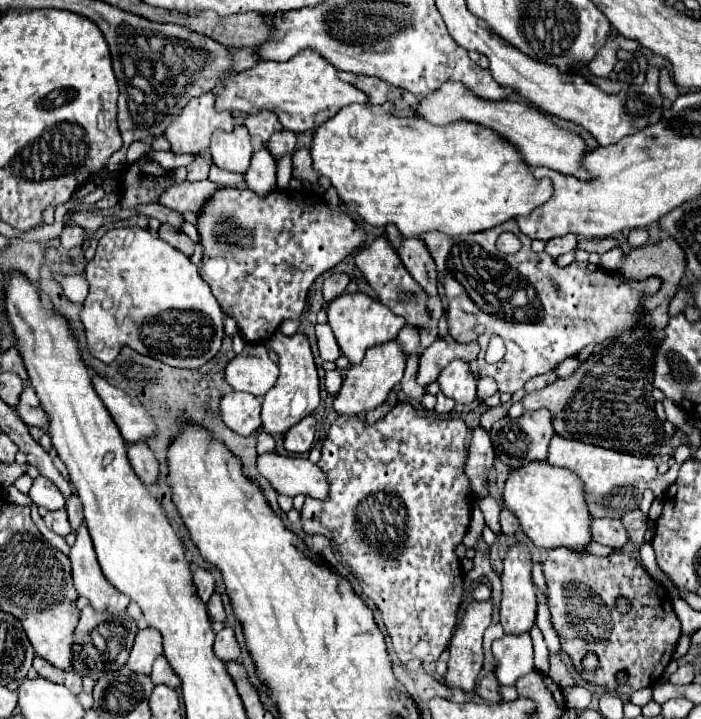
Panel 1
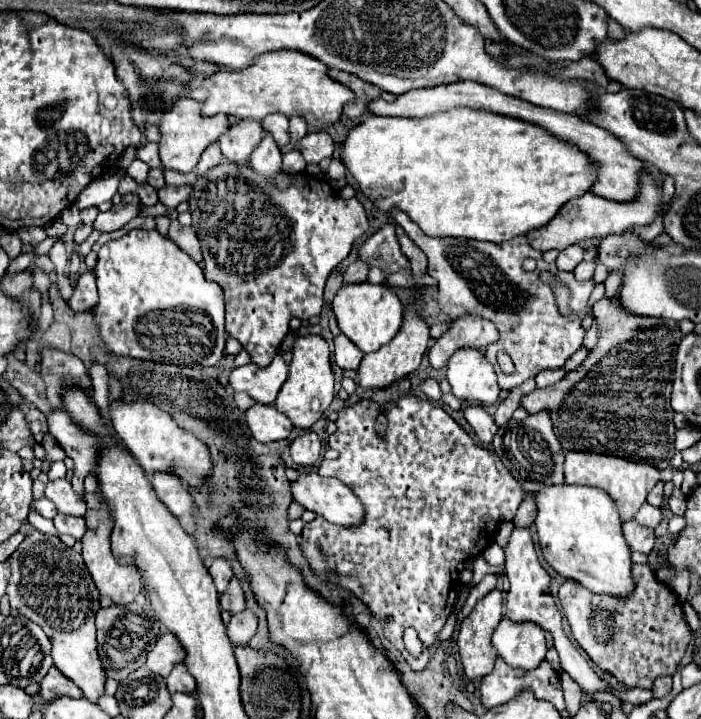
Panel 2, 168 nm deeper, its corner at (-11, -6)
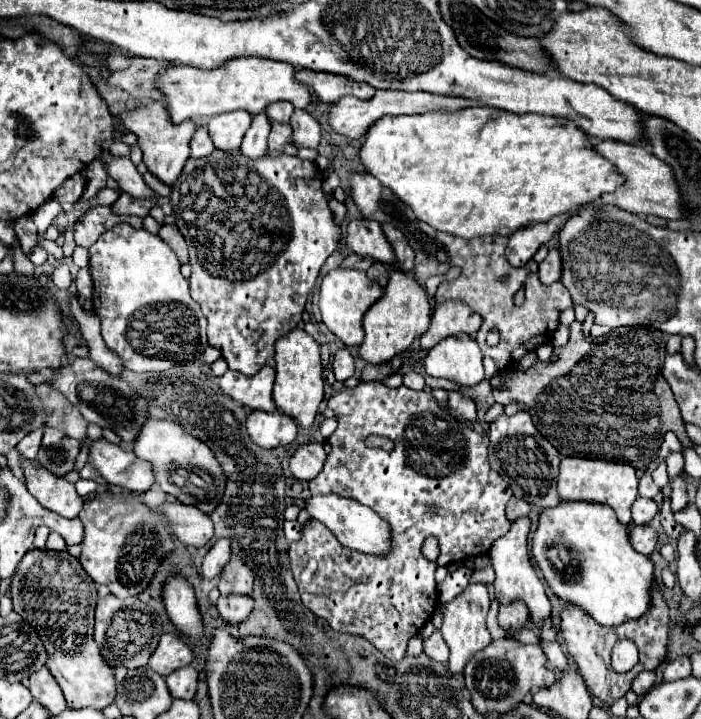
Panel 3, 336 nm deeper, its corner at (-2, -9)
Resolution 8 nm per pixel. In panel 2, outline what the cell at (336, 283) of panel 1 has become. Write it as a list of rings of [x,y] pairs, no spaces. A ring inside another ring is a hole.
[[[356,260],[356,262],[352,262],[352,264],[346,268],[346,272],[344,272],[344,282],[346,282],[346,284],[366,282],[366,278],[368,278],[368,270],[370,270],[370,266],[368,266],[366,262]]]

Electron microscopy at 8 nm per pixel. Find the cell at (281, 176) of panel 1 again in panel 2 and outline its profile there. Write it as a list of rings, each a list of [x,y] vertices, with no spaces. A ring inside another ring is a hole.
[[[298,150],[286,152],[284,154],[284,166],[282,166],[282,170],[286,174],[300,174],[300,172],[304,172],[306,170],[306,162],[304,162],[302,154]]]

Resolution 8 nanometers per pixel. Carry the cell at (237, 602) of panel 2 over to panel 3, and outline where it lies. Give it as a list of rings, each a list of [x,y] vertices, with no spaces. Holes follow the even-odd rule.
[[[231,559],[225,565],[225,569],[223,569],[219,579],[221,579],[219,593],[223,597],[229,597],[229,595],[251,595],[251,591],[253,591],[251,571],[239,559]]]

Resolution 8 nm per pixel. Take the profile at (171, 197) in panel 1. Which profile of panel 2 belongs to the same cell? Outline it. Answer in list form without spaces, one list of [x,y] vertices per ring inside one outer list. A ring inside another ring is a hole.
[[[164,186],[158,188],[158,198],[166,208],[176,208],[180,202],[188,200],[192,186]]]

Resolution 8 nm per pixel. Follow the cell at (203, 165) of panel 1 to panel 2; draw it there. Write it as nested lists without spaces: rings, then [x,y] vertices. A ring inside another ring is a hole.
[[[214,142],[214,144],[208,146],[208,150],[204,150],[204,154],[200,156],[200,162],[198,162],[196,170],[198,170],[198,174],[204,174],[206,170],[218,166],[222,160],[224,160],[224,158],[222,158],[222,154],[220,154],[220,148],[218,148],[218,144]]]

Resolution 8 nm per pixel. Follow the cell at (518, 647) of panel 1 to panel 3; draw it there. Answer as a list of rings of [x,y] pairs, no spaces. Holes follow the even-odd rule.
[[[501,605],[499,607],[497,623],[507,633],[519,633],[527,621],[529,621],[527,607],[523,607],[523,605]]]

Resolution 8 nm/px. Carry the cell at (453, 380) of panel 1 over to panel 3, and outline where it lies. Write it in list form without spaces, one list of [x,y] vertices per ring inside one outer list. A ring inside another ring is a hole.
[[[455,335],[443,339],[425,357],[425,373],[443,377],[463,387],[477,387],[483,379],[483,355],[473,337]]]

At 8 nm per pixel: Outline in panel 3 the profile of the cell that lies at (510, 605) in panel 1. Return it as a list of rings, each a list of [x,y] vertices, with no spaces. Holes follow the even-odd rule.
[[[527,517],[513,521],[507,535],[503,535],[501,539],[497,539],[493,543],[489,557],[491,557],[493,569],[495,569],[495,583],[493,585],[495,585],[495,597],[499,599],[499,603],[509,605],[513,601],[523,601],[529,609],[533,625],[537,629],[543,629],[543,623],[551,617],[551,605],[549,605],[549,599],[545,595],[545,587],[539,581],[539,577],[529,561],[529,549],[527,549],[529,525],[531,525],[531,521]]]

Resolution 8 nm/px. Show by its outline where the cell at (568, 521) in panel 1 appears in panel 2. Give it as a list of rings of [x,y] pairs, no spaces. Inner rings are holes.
[[[546,486],[536,496],[536,530],[546,562],[564,578],[580,582],[594,594],[628,598],[634,590],[630,548],[622,534],[622,522],[612,498],[590,486]]]

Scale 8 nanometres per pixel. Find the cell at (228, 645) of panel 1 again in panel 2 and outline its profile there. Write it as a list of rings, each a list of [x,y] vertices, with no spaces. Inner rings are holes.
[[[242,610],[240,614],[232,614],[230,622],[228,622],[228,636],[232,640],[234,646],[246,646],[250,642],[250,638],[256,634],[256,626],[258,626],[258,618],[252,610]]]

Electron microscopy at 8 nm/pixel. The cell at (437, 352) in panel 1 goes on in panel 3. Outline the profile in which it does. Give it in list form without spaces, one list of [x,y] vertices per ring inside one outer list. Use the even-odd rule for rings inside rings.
[[[447,301],[447,305],[435,307],[431,325],[427,333],[423,333],[423,337],[419,339],[421,349],[427,353],[437,343],[441,343],[445,337],[459,335],[459,333],[475,337],[481,325],[483,325],[483,317],[467,309],[467,305],[463,305],[461,301]]]

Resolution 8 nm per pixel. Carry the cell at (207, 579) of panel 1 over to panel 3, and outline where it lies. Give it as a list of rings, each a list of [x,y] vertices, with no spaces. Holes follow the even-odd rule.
[[[219,539],[211,549],[209,549],[209,553],[205,555],[205,559],[203,559],[203,565],[201,565],[201,577],[203,579],[215,579],[221,571],[223,571],[223,567],[227,565],[227,561],[229,561],[229,541],[223,541],[223,539]]]

